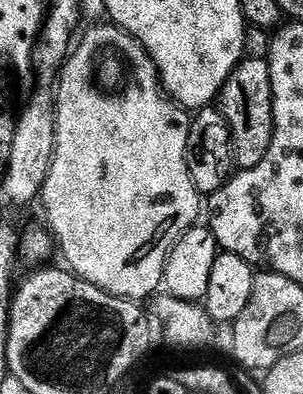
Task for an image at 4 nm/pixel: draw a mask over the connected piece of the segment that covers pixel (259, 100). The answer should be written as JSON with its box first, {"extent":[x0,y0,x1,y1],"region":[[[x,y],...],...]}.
{"extent":[219,57,273,170],"region":[[[245,57],[238,60],[237,64],[228,70],[224,78],[219,94],[219,106],[221,113],[225,116],[224,124],[230,131],[232,137],[231,157],[238,170],[250,169],[265,158],[269,144],[273,142],[273,113],[272,113],[272,91],[271,77],[269,75],[269,63],[264,57]]]}

